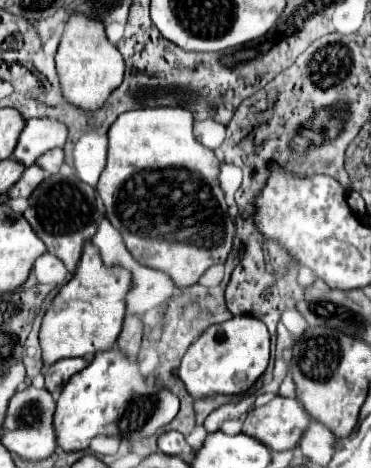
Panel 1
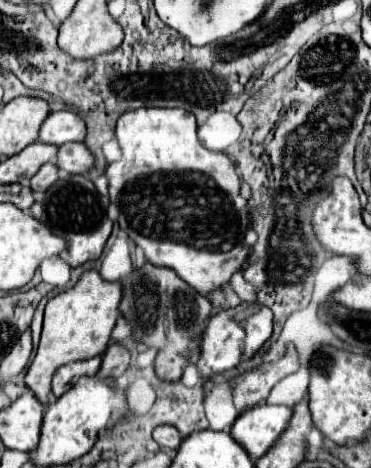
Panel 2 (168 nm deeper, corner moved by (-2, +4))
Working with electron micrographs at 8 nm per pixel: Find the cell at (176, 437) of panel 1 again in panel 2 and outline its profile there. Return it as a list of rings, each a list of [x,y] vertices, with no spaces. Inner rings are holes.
[[[168,424],[158,426],[158,428],[154,430],[154,440],[156,440],[160,446],[172,448],[172,450],[178,450],[180,444],[182,444],[180,432],[178,432],[174,426],[168,426]]]

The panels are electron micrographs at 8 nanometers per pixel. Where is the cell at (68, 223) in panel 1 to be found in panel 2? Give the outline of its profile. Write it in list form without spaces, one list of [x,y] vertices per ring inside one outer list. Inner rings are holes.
[[[78,174],[68,176],[66,180],[58,180],[54,186],[50,186],[46,198],[42,202],[34,202],[30,214],[46,224],[56,236],[66,240],[66,250],[60,252],[60,258],[76,268],[88,260],[96,260],[102,254],[114,226],[114,222],[108,218],[108,204],[108,198],[98,194],[92,180]]]

